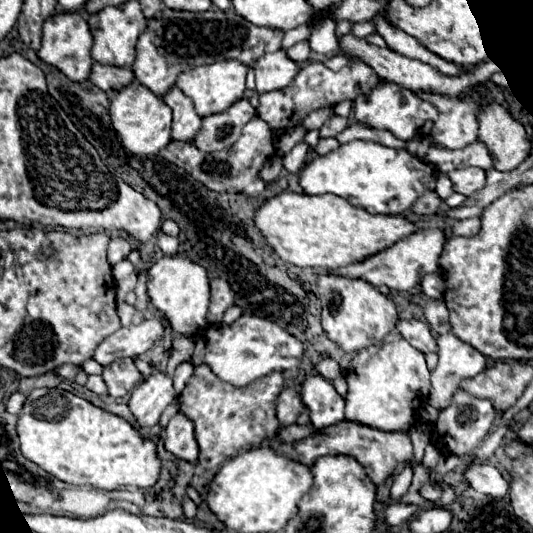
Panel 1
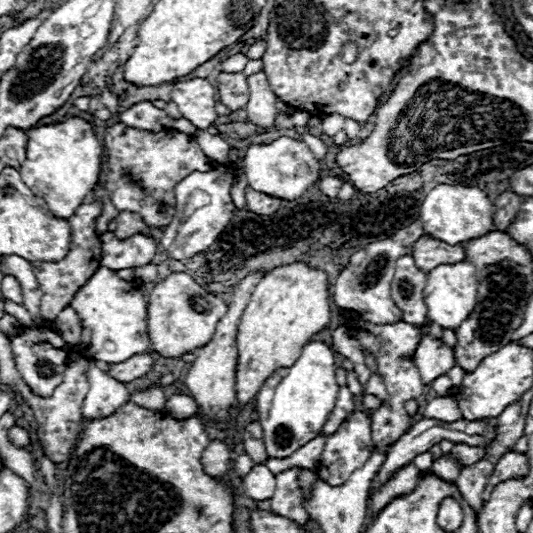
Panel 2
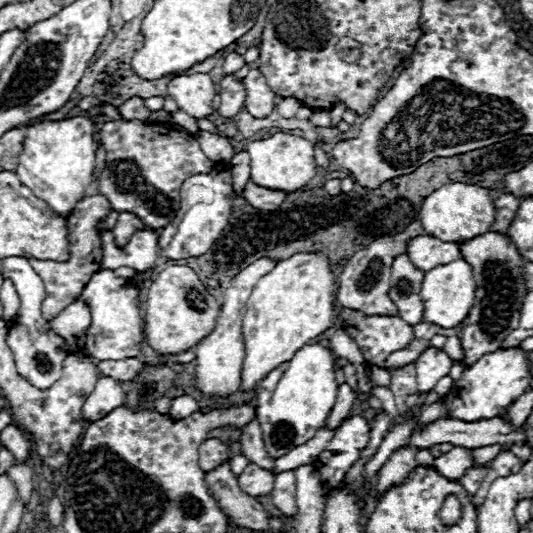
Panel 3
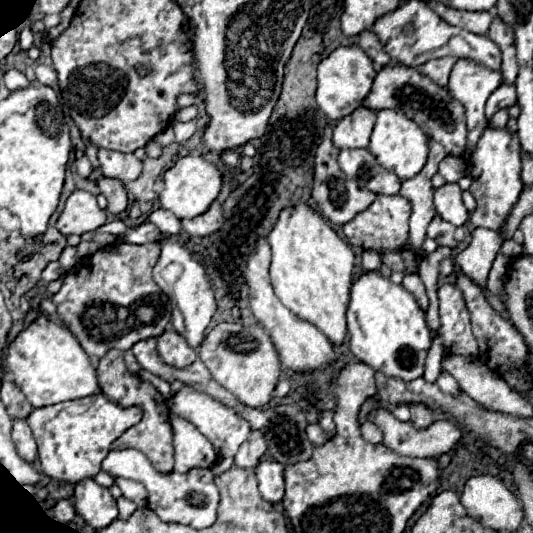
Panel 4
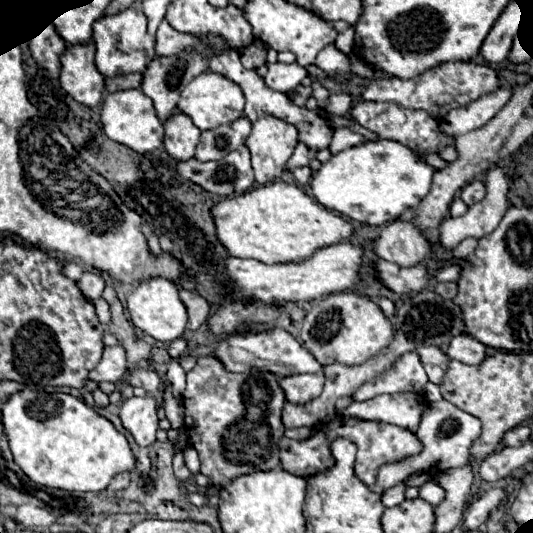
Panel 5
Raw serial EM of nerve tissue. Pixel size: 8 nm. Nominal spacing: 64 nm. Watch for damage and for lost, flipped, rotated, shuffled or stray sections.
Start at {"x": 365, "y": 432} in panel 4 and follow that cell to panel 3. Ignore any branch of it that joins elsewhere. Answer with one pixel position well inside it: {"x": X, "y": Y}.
{"x": 212, "y": 452}

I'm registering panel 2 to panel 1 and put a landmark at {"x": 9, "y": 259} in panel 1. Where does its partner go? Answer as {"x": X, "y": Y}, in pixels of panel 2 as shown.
{"x": 390, "y": 34}

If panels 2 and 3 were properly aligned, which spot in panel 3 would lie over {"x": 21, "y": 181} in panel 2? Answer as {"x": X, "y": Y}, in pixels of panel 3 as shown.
{"x": 21, "y": 181}

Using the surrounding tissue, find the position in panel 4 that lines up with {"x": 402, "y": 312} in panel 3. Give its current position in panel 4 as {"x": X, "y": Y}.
{"x": 386, "y": 189}

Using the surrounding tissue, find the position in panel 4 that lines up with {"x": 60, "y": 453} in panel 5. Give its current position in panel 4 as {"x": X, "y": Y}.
{"x": 13, "y": 146}

